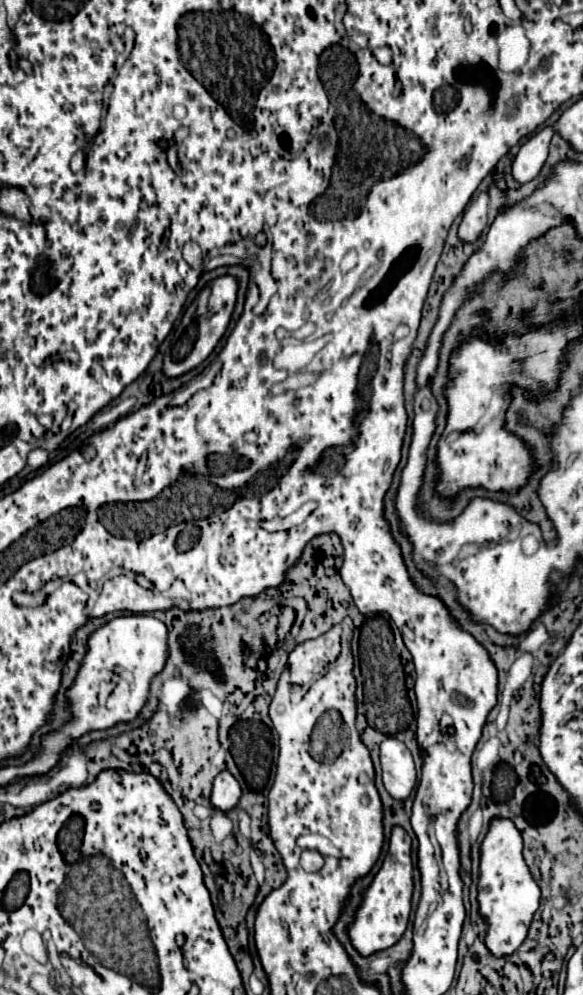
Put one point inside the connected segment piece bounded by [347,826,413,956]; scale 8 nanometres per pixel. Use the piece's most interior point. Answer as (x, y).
(382, 916)

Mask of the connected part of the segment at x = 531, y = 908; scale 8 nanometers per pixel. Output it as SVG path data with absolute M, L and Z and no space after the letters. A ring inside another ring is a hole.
M493 818L489 822L489 830L485 834L485 840L481 844L481 862L479 862L479 882L477 882L477 902L479 902L479 916L487 924L487 934L485 934L485 946L495 958L505 958L511 956L527 938L529 926L533 922L533 916L539 908L539 898L541 890L537 882L533 880L531 872L527 870L525 858L521 856L523 852L523 838L517 826L513 824L511 818Z

